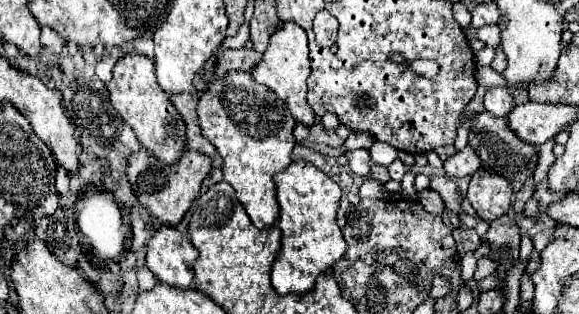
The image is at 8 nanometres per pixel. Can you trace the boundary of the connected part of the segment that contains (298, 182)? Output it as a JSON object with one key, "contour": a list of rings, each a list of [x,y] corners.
{"contour":[[[292,162],[284,172],[274,176],[276,182],[276,198],[280,204],[280,220],[278,220],[278,228],[282,230],[282,248],[272,264],[270,270],[270,278],[272,278],[272,286],[278,294],[304,294],[310,292],[316,284],[316,278],[320,274],[328,274],[332,270],[332,266],[344,256],[346,252],[346,240],[342,236],[342,230],[336,224],[336,212],[340,208],[340,186],[328,176],[324,174],[320,168],[308,164],[308,162]]]}

